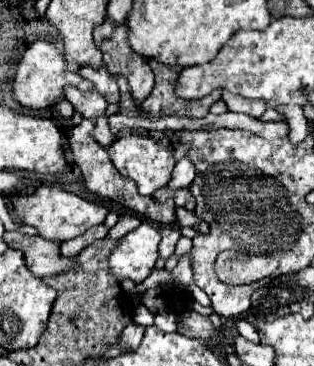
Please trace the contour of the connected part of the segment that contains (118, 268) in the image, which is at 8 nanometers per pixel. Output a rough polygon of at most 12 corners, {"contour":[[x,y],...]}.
{"contour":[[145,219],[109,257],[119,281],[155,267],[159,229]]}

